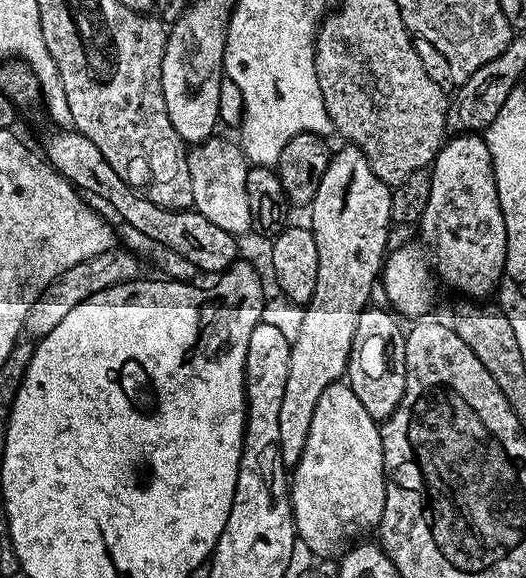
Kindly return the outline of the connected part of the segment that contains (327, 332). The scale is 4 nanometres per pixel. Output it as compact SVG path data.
M349 144L343 145L343 150L335 149L333 153L330 155L330 163L328 164L328 168L324 172L324 180L320 180L320 188L316 188L316 196L312 201L310 201L310 205L308 207L308 213L310 213L310 222L308 221L308 228L313 232L314 239L316 240L316 252L318 253L318 271L316 272L316 292L312 292L312 300L309 304L303 309L302 312L302 323L300 324L300 332L296 336L296 340L291 342L290 344L290 367L288 368L288 384L284 384L284 401L280 404L280 456L282 457L282 462L288 468L293 468L298 465L298 461L300 460L302 453L304 452L304 444L308 440L308 428L312 425L312 416L316 413L316 404L320 401L320 396L323 395L324 390L328 388L330 384L333 382L341 382L343 381L346 366L350 362L350 353L352 352L352 336L356 336L356 320L360 320L360 312L365 310L368 303L371 301L370 293L373 292L374 286L376 290L376 283L379 281L380 275L384 269L384 263L388 257L388 249L386 250L386 241L390 238L390 229L392 229L392 223L390 221L390 191L391 187L386 185L384 180L380 180L380 176L376 176L376 172L372 172L372 168L368 164L368 160L364 156L364 152L360 152L360 148L358 146L351 146Z

